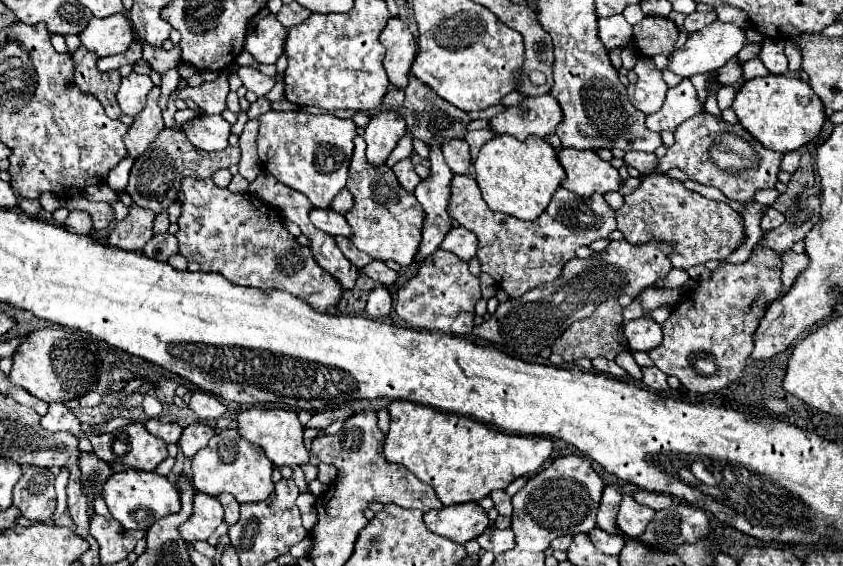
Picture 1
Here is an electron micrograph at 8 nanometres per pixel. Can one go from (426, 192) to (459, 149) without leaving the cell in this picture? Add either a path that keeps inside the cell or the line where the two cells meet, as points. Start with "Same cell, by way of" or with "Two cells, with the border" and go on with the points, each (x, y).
Two cells, with the border (440, 147), (443, 156), (447, 161), (447, 164), (451, 167), (451, 170), (454, 172), (454, 174)

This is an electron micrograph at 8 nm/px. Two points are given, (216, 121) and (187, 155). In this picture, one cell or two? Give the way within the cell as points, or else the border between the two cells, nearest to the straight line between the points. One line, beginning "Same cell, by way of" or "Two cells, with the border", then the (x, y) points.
Two cells, with the border (182, 131), (187, 135), (193, 146), (205, 150), (205, 152), (218, 152), (225, 150), (230, 145)

